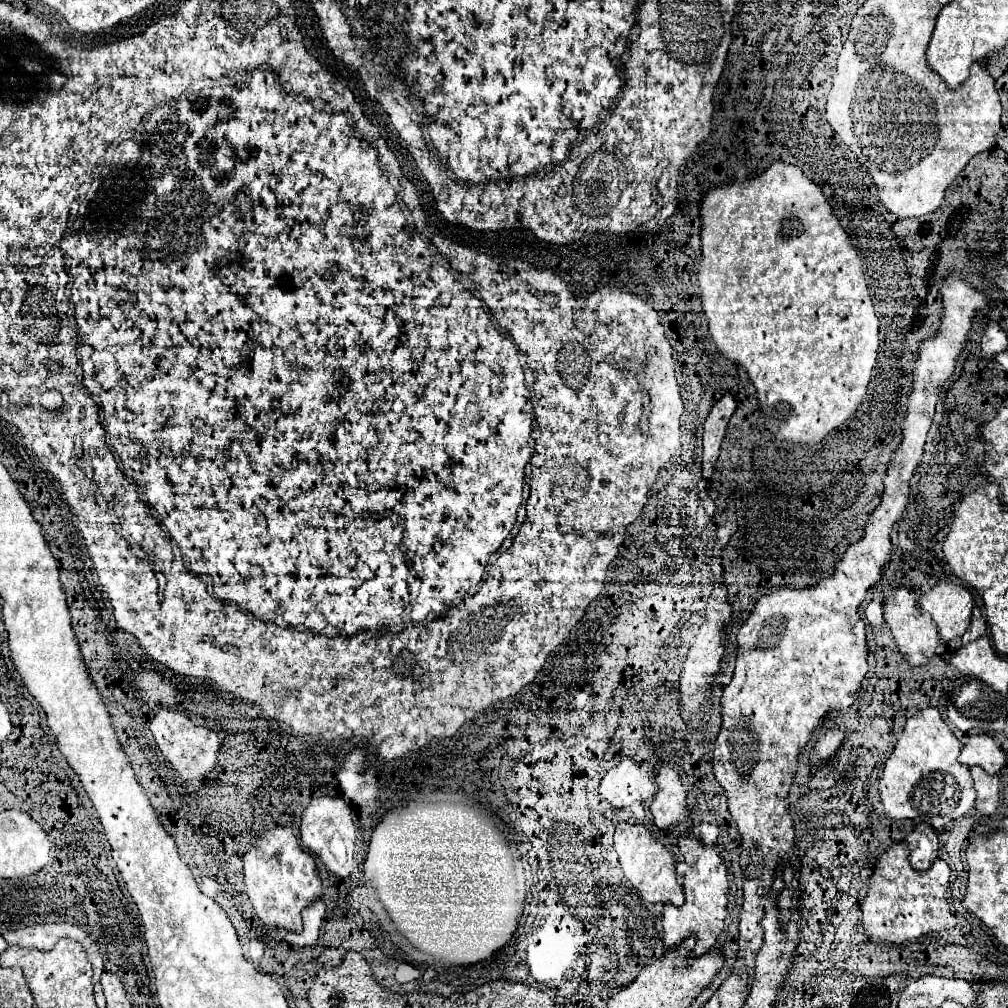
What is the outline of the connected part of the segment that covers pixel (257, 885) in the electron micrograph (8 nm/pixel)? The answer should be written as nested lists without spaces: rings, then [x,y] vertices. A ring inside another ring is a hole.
[[[275,827],[256,841],[256,845],[248,851],[248,857],[244,857],[244,887],[256,917],[264,925],[300,931],[300,913],[312,901],[322,897],[322,881],[314,857],[300,849],[299,841],[291,830],[289,827]]]

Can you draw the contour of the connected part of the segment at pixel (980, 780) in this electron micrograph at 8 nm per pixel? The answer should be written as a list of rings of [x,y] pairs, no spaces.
[[[972,767],[972,779],[976,787],[976,809],[984,815],[992,815],[998,807],[998,777],[986,775],[980,767]]]

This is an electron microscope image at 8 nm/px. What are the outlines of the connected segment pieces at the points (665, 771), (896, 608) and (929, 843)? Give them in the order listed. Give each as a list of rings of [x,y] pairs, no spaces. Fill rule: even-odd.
[[[662,765],[656,771],[656,785],[658,785],[658,791],[656,791],[654,803],[650,805],[650,811],[654,815],[656,827],[666,831],[672,825],[688,819],[690,815],[688,793],[680,781],[680,775],[668,765]]]
[[[898,587],[894,591],[894,595],[886,601],[884,605],[884,619],[888,623],[888,627],[892,629],[892,637],[896,639],[900,653],[906,657],[906,661],[912,667],[922,667],[926,665],[934,655],[938,655],[938,647],[940,643],[940,635],[936,631],[936,623],[932,621],[930,615],[920,613],[916,609],[916,593],[908,587]]]
[[[920,823],[904,843],[910,849],[910,863],[918,871],[928,869],[938,857],[938,837],[928,823]]]

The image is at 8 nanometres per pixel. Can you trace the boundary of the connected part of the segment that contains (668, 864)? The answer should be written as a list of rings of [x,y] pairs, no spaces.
[[[618,823],[614,833],[614,847],[616,847],[616,865],[640,892],[645,901],[650,903],[670,903],[680,907],[684,904],[682,887],[676,879],[674,859],[668,849],[658,843],[652,833],[643,824]]]

